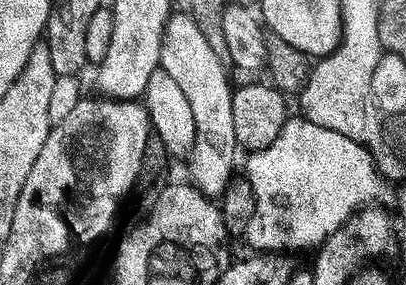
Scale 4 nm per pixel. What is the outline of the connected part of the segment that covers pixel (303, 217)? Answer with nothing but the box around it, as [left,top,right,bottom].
[244,118,387,254]

